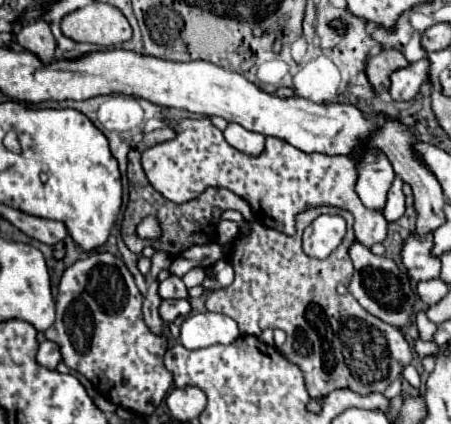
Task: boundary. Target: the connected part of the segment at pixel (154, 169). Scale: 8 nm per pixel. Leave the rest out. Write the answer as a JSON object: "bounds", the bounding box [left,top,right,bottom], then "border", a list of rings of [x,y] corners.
{"bounds":[141,117,387,247],"border":[[[207,117],[185,119],[181,125],[171,123],[171,127],[177,131],[175,139],[155,145],[141,155],[149,183],[169,201],[187,203],[207,187],[225,187],[251,205],[257,223],[285,235],[295,235],[295,217],[299,213],[319,205],[333,205],[355,217],[355,237],[361,245],[371,247],[385,239],[387,221],[381,213],[369,211],[355,193],[358,173],[349,157],[307,155],[277,137],[267,137],[265,151],[259,157],[247,157],[233,149]]]}

